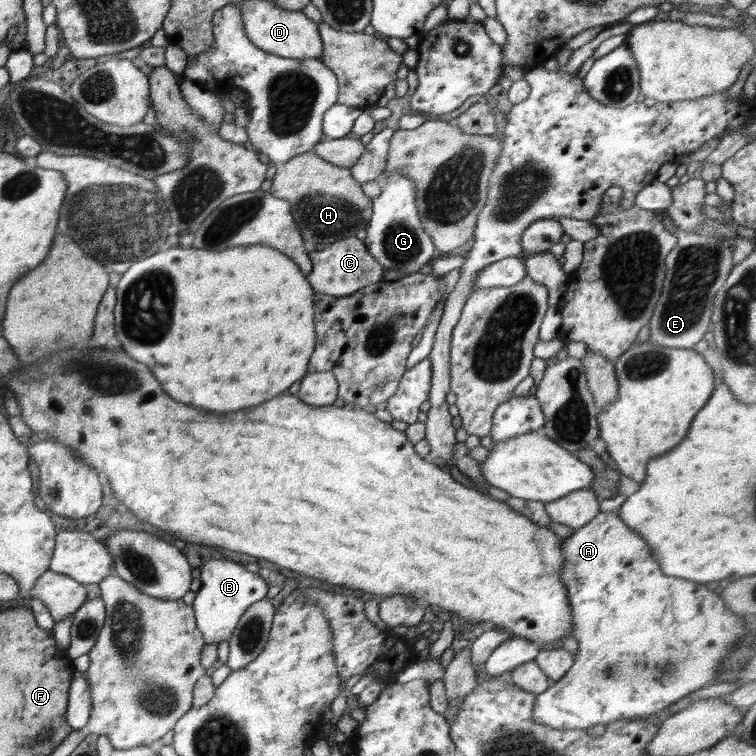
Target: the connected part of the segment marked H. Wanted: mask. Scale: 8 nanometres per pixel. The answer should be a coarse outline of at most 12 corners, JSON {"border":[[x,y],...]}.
{"border":[[310,151],[275,167],[308,252],[369,228],[351,169]]}

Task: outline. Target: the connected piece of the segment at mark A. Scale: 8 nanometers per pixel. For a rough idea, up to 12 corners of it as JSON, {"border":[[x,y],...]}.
{"border":[[617,511],[561,539],[560,730],[656,718],[746,638]]}

